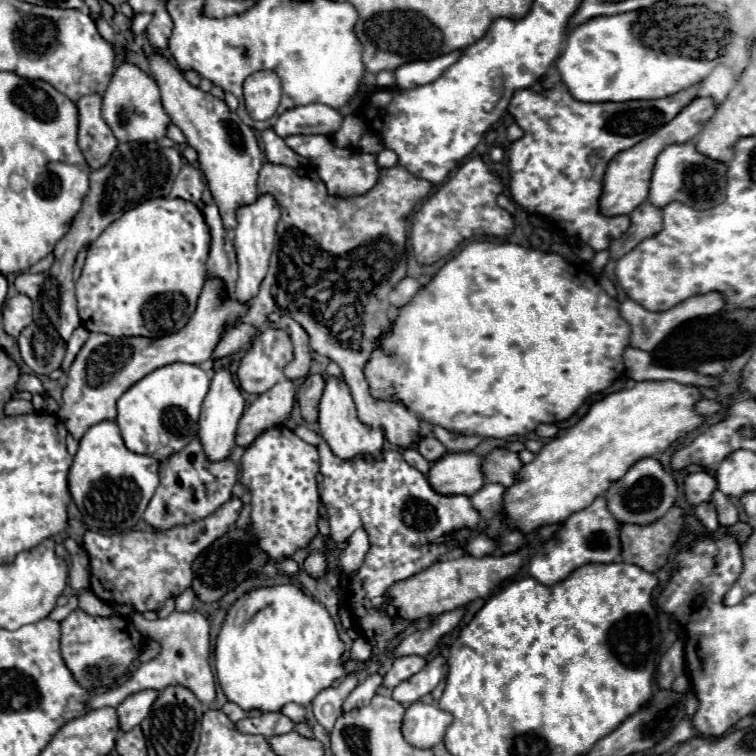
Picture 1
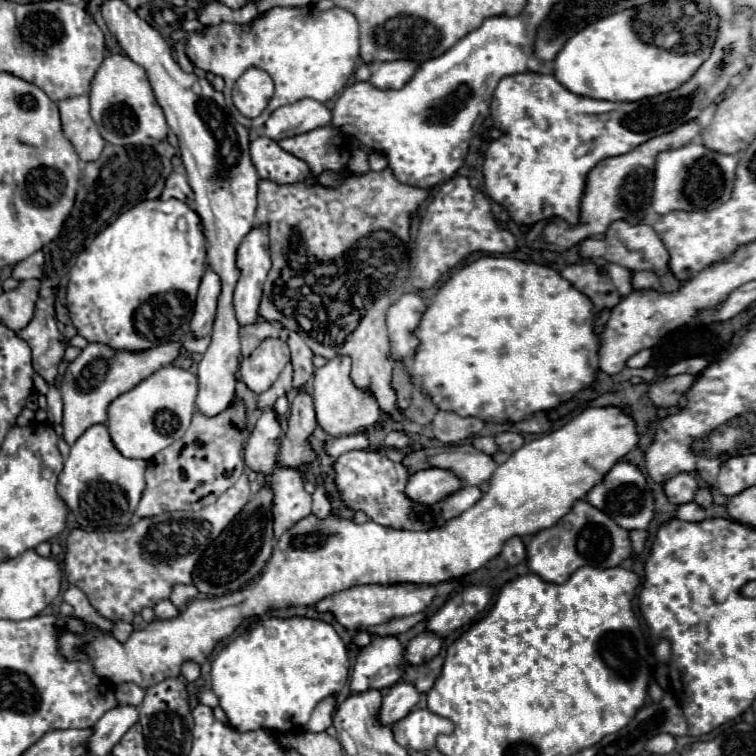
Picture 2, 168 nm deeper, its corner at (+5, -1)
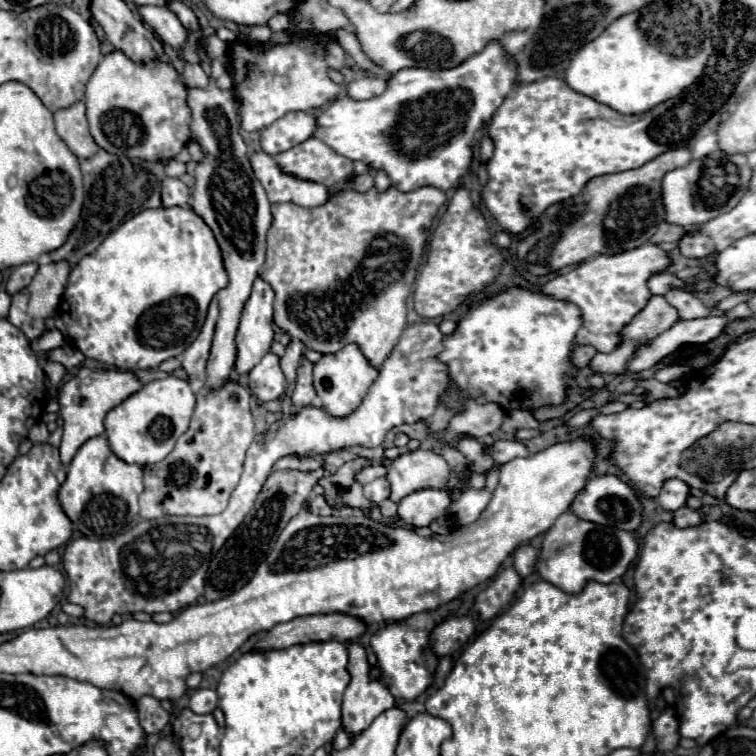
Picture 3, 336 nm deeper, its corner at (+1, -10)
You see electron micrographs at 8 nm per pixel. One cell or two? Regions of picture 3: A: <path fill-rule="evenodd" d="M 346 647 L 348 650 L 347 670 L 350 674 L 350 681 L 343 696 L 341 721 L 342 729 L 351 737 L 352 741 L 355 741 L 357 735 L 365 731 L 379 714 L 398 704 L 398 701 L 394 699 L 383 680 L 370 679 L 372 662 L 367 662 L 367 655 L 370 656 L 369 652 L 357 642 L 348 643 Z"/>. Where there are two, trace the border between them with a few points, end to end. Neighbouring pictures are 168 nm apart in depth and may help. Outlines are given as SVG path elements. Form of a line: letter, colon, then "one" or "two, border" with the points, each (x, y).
A: one

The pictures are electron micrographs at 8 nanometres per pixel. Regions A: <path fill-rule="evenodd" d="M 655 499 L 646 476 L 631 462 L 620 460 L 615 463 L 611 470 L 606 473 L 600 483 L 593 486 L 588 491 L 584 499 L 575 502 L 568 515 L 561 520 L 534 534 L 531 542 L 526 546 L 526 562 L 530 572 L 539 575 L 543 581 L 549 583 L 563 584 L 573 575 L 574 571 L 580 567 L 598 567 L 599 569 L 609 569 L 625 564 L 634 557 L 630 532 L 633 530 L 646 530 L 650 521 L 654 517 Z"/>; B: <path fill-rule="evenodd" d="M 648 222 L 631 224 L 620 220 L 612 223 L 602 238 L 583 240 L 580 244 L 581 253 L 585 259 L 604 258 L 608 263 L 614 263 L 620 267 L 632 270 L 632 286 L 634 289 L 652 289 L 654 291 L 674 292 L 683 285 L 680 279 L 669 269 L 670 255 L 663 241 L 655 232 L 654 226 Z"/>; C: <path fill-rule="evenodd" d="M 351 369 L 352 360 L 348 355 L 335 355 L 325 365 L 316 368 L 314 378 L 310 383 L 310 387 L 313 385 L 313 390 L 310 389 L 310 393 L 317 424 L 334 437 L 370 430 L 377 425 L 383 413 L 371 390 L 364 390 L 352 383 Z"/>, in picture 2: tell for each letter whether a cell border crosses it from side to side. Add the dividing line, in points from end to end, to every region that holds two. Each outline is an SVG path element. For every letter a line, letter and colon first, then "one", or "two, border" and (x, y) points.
A: two, border (584, 499), (608, 514), (620, 526), (630, 531)
B: two, border (632, 272), (634, 270), (652, 271), (657, 276), (662, 290)
C: one

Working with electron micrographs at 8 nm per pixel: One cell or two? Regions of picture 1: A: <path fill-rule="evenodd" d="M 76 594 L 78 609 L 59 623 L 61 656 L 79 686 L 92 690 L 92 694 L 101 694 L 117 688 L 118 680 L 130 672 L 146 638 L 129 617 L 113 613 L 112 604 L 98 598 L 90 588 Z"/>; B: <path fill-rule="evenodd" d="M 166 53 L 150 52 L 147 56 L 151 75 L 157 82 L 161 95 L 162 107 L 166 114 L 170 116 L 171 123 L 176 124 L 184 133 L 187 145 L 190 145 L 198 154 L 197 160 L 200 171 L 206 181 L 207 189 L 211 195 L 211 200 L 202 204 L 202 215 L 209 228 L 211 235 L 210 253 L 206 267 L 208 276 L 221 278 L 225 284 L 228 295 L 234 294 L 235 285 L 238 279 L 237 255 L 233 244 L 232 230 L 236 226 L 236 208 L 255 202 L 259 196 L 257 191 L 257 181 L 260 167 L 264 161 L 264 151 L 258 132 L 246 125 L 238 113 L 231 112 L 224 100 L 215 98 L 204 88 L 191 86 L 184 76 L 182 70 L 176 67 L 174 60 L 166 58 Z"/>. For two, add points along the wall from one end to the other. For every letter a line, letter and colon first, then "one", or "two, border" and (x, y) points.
A: two, border (78, 607), (93, 615), (113, 613)
B: two, border (212, 199), (219, 210), (221, 220), (231, 230)

